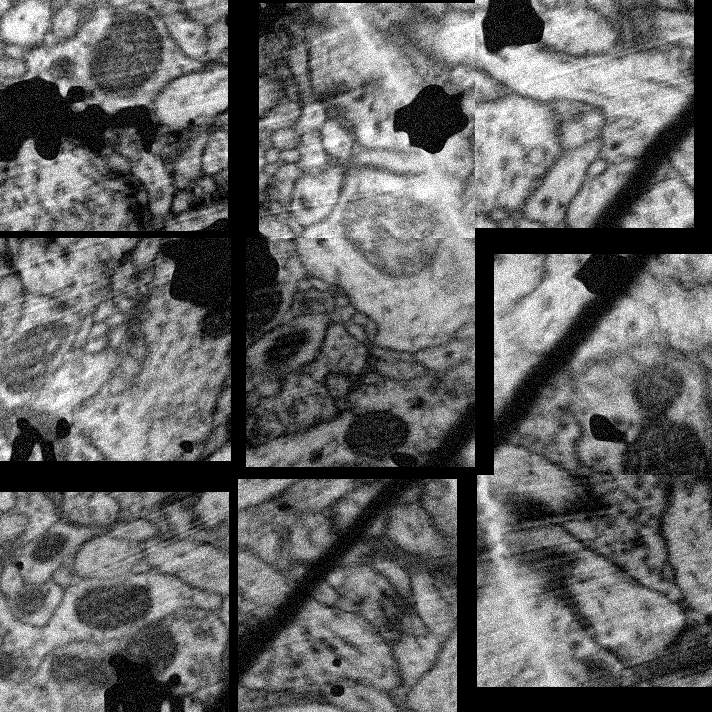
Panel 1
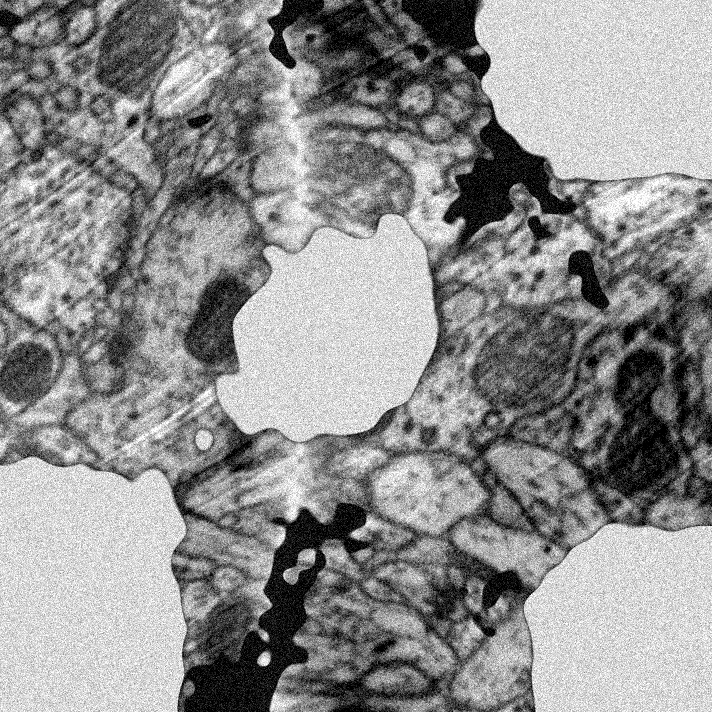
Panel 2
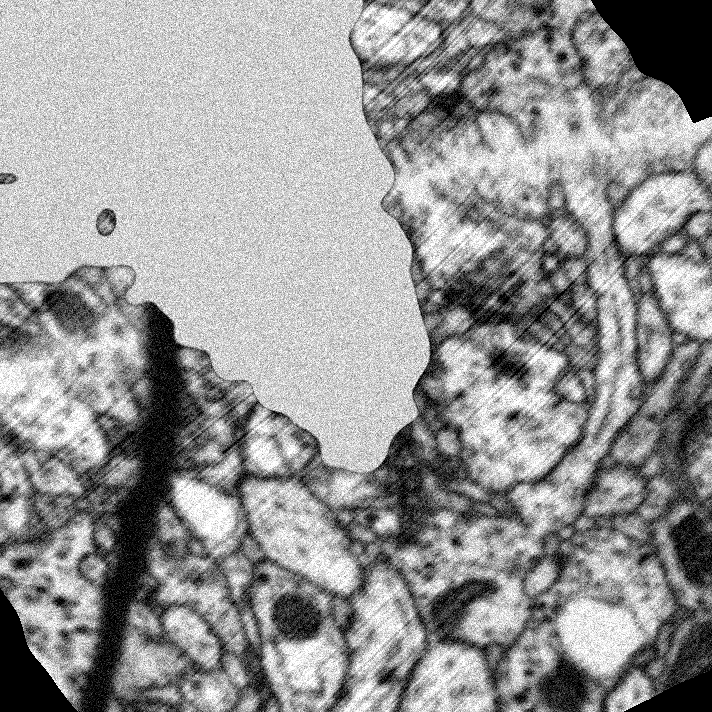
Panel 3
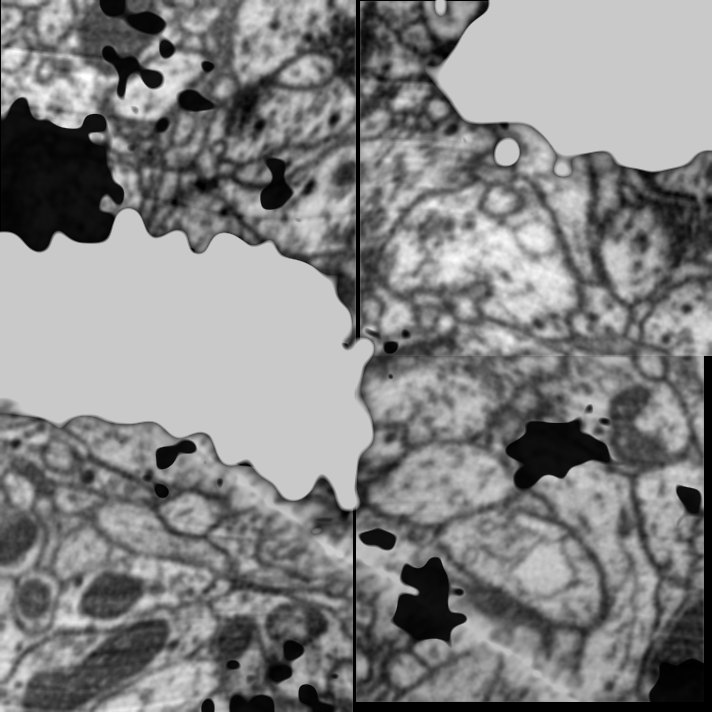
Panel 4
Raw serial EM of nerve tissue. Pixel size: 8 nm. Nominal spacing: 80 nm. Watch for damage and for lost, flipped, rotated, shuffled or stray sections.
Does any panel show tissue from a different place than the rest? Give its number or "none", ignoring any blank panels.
none

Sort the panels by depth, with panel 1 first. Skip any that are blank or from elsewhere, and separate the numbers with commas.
1, 2, 4, 3

